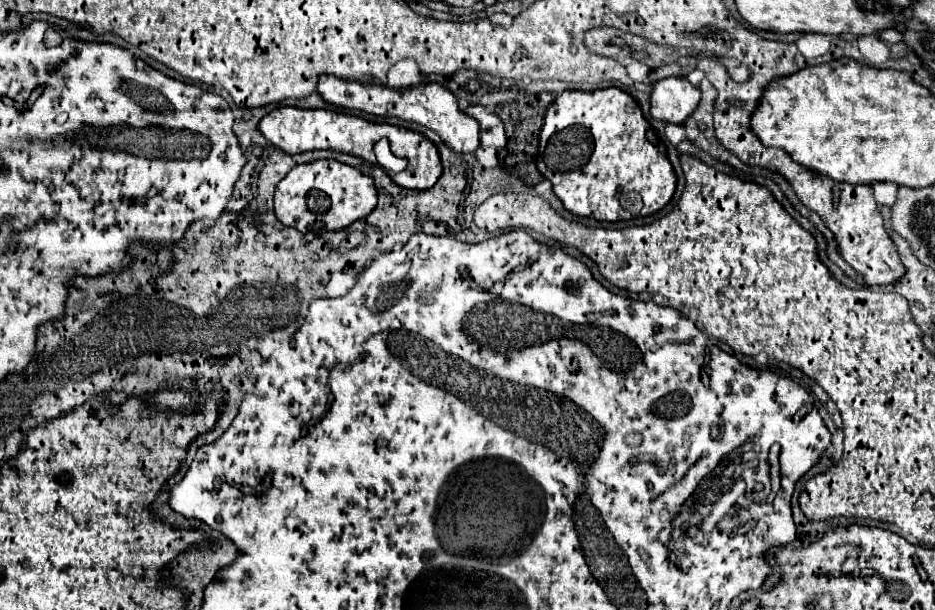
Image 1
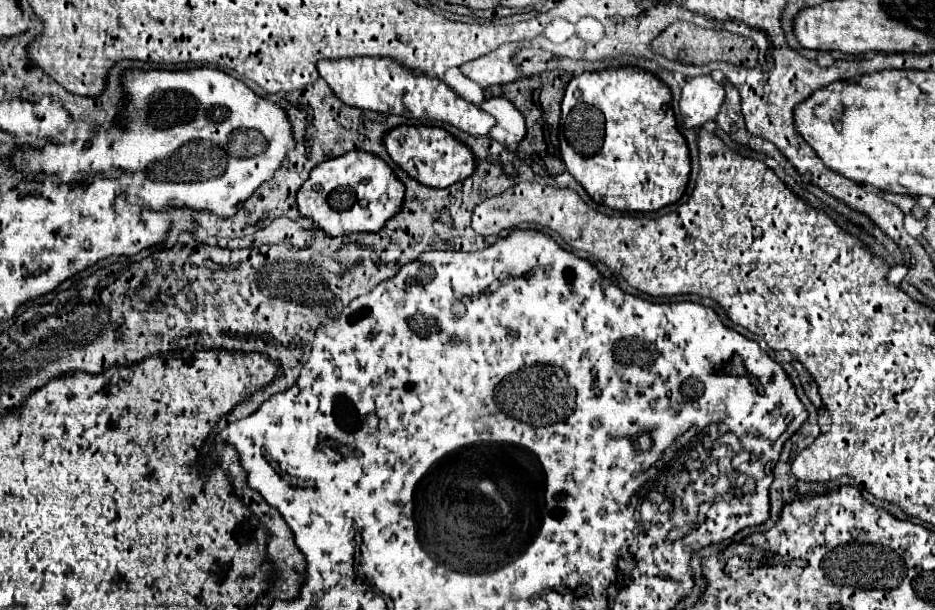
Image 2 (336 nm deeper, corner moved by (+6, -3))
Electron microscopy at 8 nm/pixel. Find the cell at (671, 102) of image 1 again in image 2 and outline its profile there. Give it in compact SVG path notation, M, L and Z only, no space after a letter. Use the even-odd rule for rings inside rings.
M711 76L689 78L681 90L681 116L683 128L699 128L713 120L721 108L725 90Z

